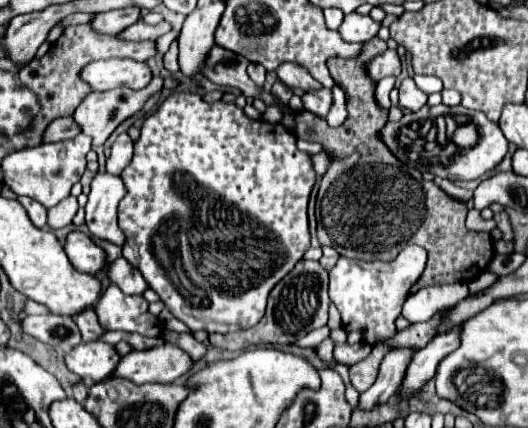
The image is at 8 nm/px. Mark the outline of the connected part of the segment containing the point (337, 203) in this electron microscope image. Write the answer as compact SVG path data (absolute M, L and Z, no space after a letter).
M372 38L358 58L330 62L332 78L346 90L348 118L342 126L332 128L308 110L294 116L298 138L320 142L324 150L336 154L318 190L318 240L354 260L394 260L406 244L422 246L428 252L428 262L412 286L412 294L424 286L470 282L486 272L494 254L492 238L486 232L468 230L464 226L466 206L448 198L434 182L426 182L416 168L400 162L384 144L380 130L388 122L388 110L376 102L376 82L368 74L368 64L386 48L386 42Z

